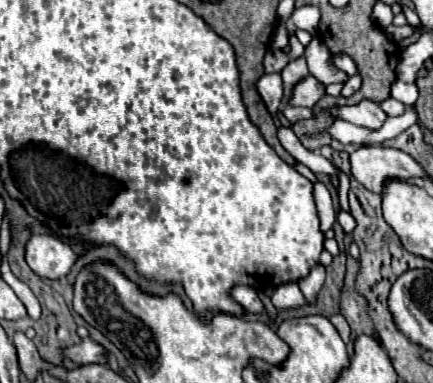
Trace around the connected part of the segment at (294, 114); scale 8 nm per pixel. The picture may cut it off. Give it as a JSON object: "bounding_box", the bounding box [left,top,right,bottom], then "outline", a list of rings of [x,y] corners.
{"bounding_box":[282,106,314,124],"outline":[[[286,106],[282,110],[282,114],[294,124],[298,120],[306,120],[306,118],[314,118],[314,112],[310,108],[298,108],[298,106]]]}

